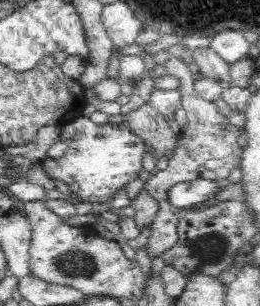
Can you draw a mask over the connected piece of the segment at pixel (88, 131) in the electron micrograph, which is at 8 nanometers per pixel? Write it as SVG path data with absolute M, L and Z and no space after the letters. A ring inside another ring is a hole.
M81 115L60 128L57 140L49 147L41 165L51 179L66 183L73 193L81 197L82 202L102 204L110 201L118 190L139 177L144 154L146 154L145 141L131 132L124 122L96 124L89 117Z

